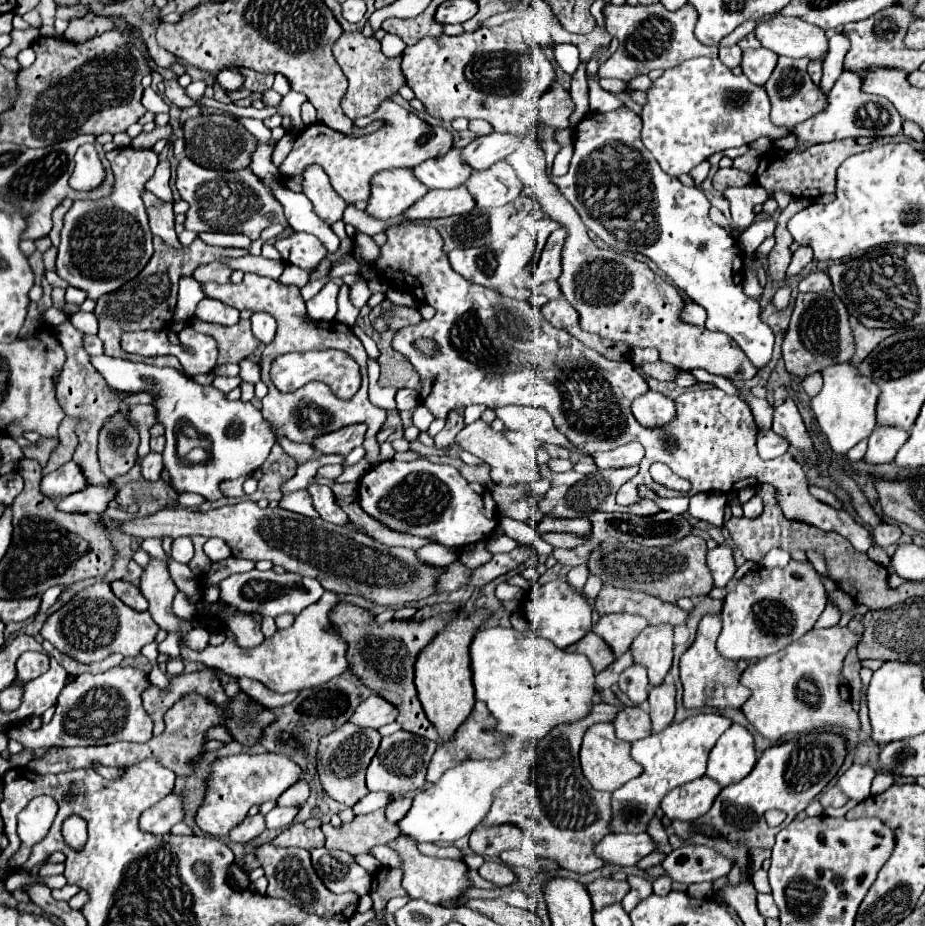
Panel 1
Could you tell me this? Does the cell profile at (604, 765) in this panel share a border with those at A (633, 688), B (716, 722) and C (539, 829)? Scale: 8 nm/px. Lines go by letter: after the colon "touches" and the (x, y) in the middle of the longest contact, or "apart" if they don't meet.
A: apart
B: touches (637, 763)
C: touches (580, 761)

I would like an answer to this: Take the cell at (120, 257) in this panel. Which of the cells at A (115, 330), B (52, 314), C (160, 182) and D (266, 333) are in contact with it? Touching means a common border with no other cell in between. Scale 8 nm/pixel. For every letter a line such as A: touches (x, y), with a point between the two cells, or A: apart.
A: touches (136, 275)
B: apart
C: touches (151, 176)
D: apart

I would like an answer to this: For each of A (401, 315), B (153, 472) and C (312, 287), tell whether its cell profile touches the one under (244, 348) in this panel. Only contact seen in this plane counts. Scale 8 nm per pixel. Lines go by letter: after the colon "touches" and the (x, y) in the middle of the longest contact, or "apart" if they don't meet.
A: apart
B: apart
C: apart

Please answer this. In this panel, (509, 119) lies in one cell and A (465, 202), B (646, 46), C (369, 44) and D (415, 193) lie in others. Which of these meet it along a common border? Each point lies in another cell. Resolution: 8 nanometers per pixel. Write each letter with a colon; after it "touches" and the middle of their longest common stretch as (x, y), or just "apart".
A: apart
B: apart
C: touches (401, 71)
D: apart

